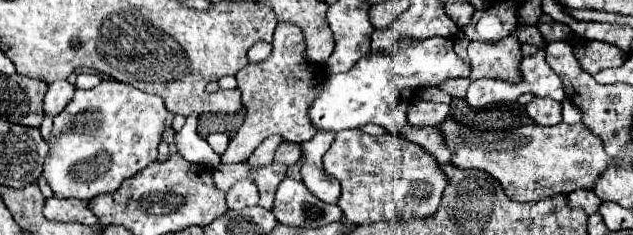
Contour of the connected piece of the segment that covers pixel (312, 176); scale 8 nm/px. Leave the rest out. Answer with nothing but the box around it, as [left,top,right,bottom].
[299,133,341,203]

